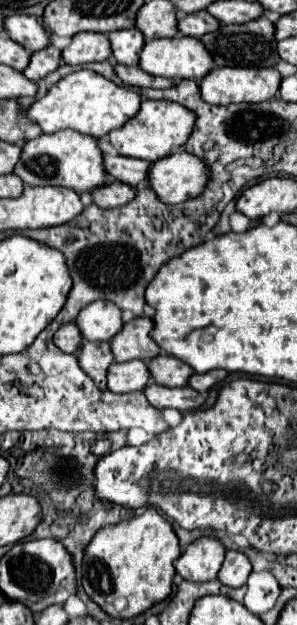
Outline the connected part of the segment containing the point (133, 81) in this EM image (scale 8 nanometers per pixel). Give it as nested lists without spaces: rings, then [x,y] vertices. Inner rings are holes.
[[[115,65],[115,71],[119,75],[119,79],[125,83],[125,85],[131,85],[131,87],[139,87],[139,89],[145,89],[145,87],[153,87],[153,89],[169,89],[175,85],[173,79],[163,79],[163,77],[153,77],[149,73],[145,73],[141,67],[125,67],[125,65]]]

